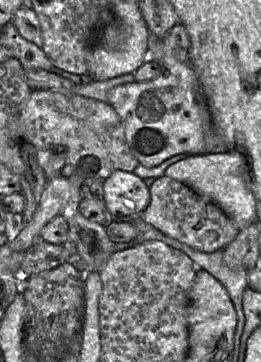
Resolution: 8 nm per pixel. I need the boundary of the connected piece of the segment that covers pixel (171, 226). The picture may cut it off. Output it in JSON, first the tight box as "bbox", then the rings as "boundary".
{"bbox":[143,175,239,252],"boundary":[[[166,175],[149,187],[150,202],[143,212],[144,220],[165,235],[201,252],[214,252],[232,242],[239,228],[215,203],[197,194],[188,185]]]}

